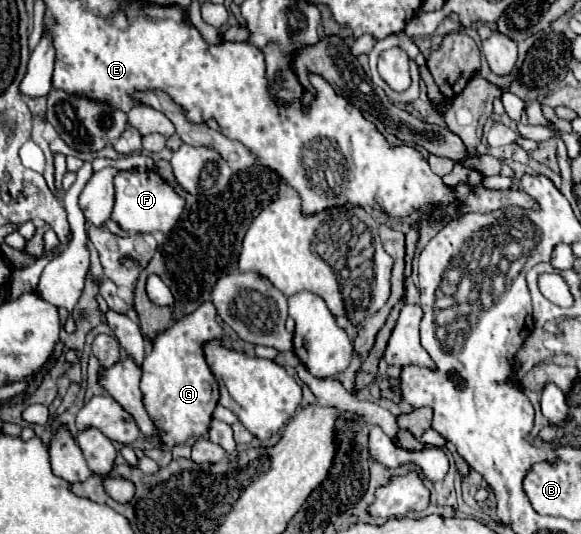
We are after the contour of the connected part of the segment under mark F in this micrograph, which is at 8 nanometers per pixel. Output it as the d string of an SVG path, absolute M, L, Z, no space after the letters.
M122 171L116 179L116 201L114 201L114 211L112 219L130 233L154 233L162 231L168 233L176 221L180 219L180 213L184 211L184 197L180 197L156 171Z

